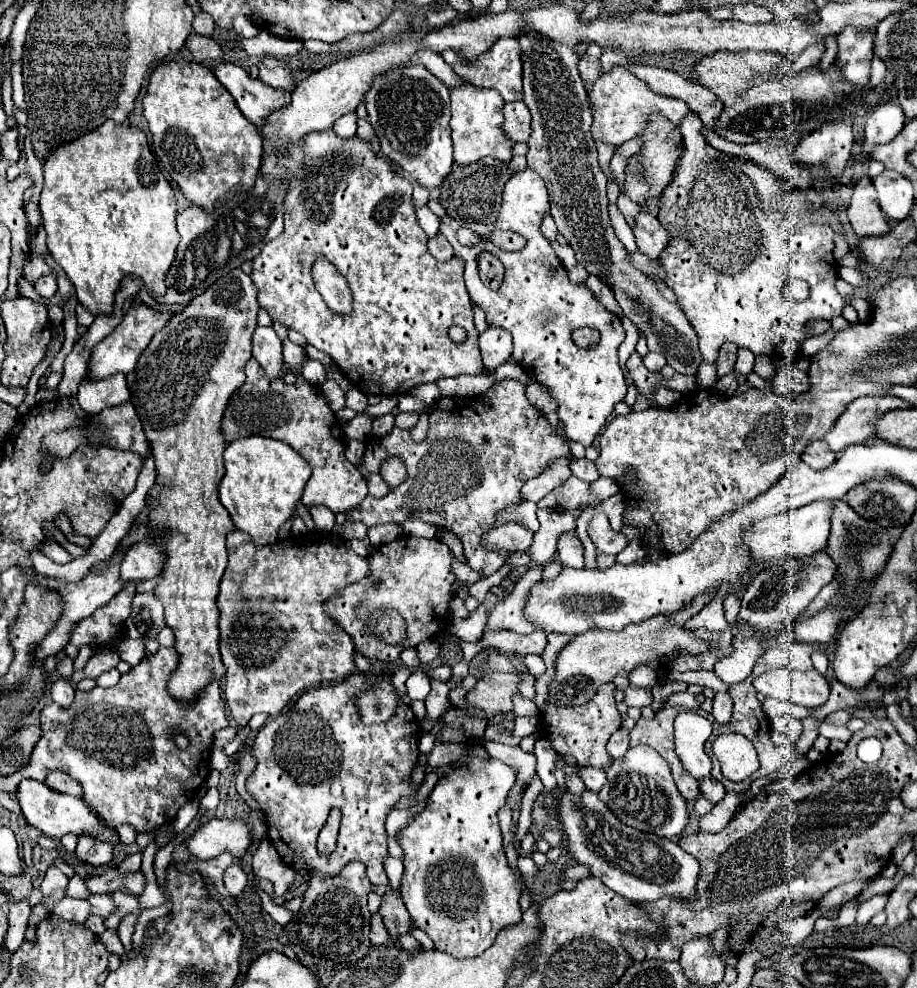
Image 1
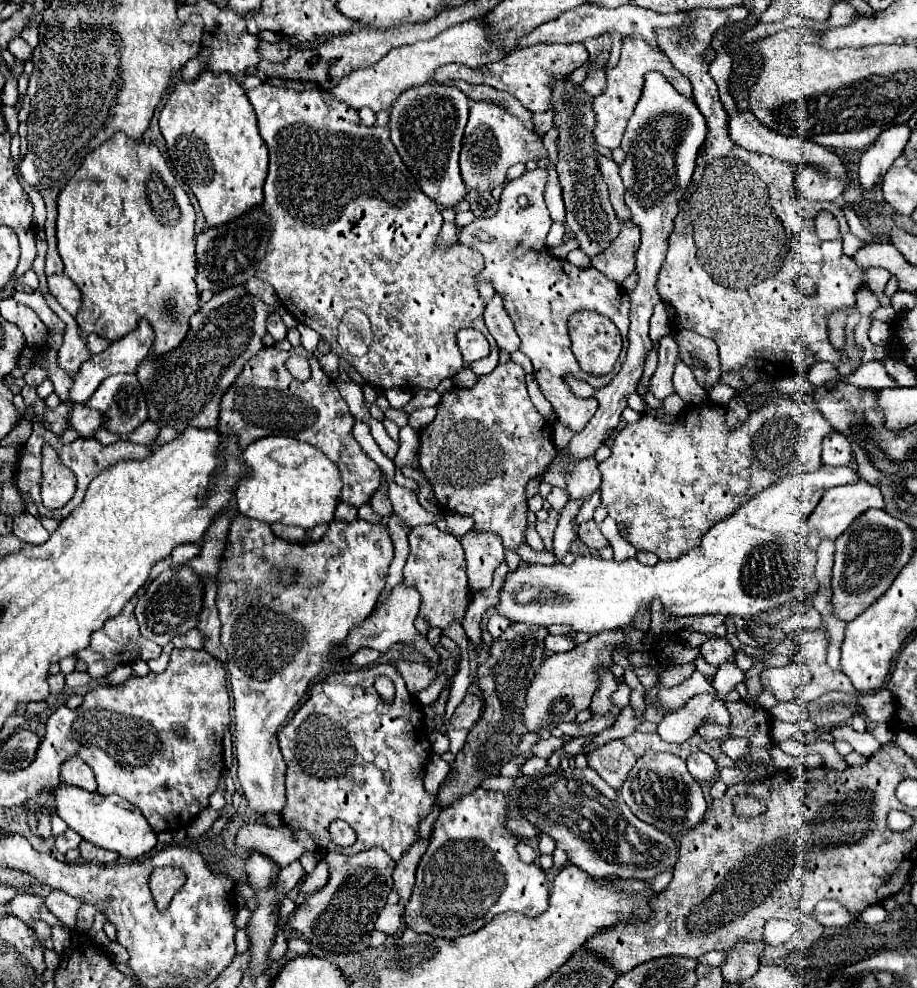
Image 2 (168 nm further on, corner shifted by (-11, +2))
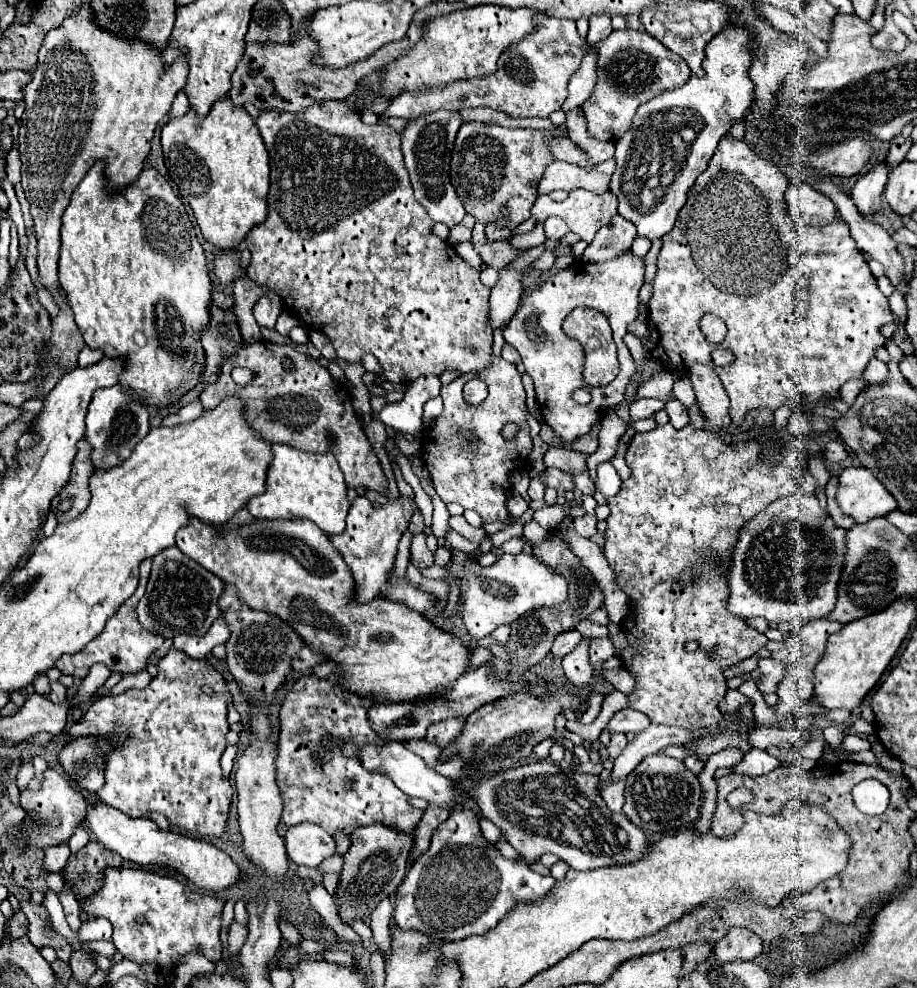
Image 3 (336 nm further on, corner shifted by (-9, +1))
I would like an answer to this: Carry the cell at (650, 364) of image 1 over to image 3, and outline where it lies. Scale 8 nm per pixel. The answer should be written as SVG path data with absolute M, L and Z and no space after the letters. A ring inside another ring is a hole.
M640 398L640 400L630 404L630 418L632 420L650 418L654 412L658 412L662 408L664 408L664 402L658 398Z

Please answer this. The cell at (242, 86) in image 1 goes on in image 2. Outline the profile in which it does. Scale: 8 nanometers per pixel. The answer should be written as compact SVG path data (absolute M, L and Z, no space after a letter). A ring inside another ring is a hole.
M262 83L256 89L248 91L248 99L254 105L254 111L258 115L260 135L266 141L268 151L270 151L270 171L268 171L266 185L264 185L264 207L268 209L268 215L272 217L272 237L268 241L266 255L260 261L258 269L256 269L256 277L262 279L262 281L268 281L276 289L276 295L278 295L282 307L288 309L300 323L304 323L304 325L312 327L316 333L320 333L320 337L330 343L330 347L332 347L334 353L338 353L340 357L344 357L366 379L366 383L370 383L372 387L376 387L380 391L386 391L390 387L402 387L402 389L414 389L414 387L436 389L436 385L440 381L444 381L446 377L452 377L458 371L462 371L464 359L462 359L462 353L460 353L460 349L456 345L456 333L460 329L464 329L464 327L482 331L484 337L490 343L490 355L486 359L474 361L470 365L470 369L478 377L492 373L496 369L496 365L498 365L498 353L496 351L500 351L500 349L496 349L496 341L492 341L492 335L488 333L488 329L484 325L484 317L482 317L482 313L484 313L484 301L482 301L482 297L478 293L478 287L476 287L476 273L480 273L480 269L484 269L482 255L478 251L470 249L470 247L460 245L460 243L456 243L456 245L452 245L448 249L438 249L436 239L438 239L438 231L440 231L440 227L444 223L442 221L442 213L440 213L438 205L420 191L420 187L414 181L412 173L402 163L400 155L396 153L396 147L390 141L388 127L380 127L380 125L366 127L366 125L362 125L362 121L358 117L358 111L356 109L348 109L348 105L344 105L344 101L332 101L332 97L328 97L328 91L322 91L322 93L320 91L298 93L298 91L292 91L292 89L278 89L278 87ZM350 307L360 309L362 313L366 313L368 319L372 319L374 343L372 343L370 351L364 357L352 357L350 353L340 351L338 341L336 341L338 323L342 321L342 315Z

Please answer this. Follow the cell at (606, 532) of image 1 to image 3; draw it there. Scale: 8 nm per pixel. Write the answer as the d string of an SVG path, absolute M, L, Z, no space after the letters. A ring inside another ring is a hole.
M582 516L574 520L574 528L582 538L592 538L596 534L596 516Z

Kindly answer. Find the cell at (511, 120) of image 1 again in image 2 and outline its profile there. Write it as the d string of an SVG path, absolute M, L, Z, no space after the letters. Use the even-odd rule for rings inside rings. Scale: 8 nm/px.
M546 111L546 113L534 113L534 125L536 125L536 133L544 135L552 129L554 125L554 113Z

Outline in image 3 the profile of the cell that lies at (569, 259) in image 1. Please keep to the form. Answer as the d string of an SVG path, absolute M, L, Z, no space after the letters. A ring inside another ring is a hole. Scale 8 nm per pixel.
M556 216L546 218L544 230L546 230L546 236L552 238L552 240L560 240L560 238L564 238L564 236L570 232L568 224L566 224L562 218L556 218Z

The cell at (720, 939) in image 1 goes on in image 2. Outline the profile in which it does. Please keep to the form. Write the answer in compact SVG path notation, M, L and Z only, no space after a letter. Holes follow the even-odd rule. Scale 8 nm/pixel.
M711 951L698 958L702 964L707 964L712 967L720 966L726 959L727 953L720 951Z

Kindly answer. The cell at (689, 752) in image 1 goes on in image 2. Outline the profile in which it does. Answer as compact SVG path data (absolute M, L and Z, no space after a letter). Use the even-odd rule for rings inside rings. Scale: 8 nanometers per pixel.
M702 751L692 753L692 755L686 759L686 763L688 763L688 771L690 771L690 773L694 775L694 779L698 779L698 781L710 781L710 779L714 779L716 773L718 773L718 767L716 767L714 759L712 759L710 755L702 753Z

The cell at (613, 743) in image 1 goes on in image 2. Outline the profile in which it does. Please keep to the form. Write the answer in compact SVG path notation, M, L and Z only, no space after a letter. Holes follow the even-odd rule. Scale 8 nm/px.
M622 739L612 740L588 753L588 767L592 767L616 791L620 791L634 765L636 755L628 751Z

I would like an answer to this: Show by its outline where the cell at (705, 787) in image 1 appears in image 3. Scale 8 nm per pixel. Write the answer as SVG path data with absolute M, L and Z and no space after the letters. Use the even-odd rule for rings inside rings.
M752 748L742 758L742 762L738 762L738 764L732 766L732 772L734 774L744 774L744 776L762 776L762 774L772 772L778 766L780 766L780 760L778 758L770 756L766 750Z

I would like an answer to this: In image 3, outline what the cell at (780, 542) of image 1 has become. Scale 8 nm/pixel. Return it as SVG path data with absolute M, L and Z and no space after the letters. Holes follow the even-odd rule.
M844 468L840 472L836 504L846 516L854 518L856 524L886 516L896 508L890 492L864 468Z

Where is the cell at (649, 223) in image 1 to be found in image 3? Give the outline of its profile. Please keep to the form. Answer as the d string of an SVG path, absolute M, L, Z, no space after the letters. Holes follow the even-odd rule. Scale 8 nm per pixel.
M564 136L564 138L550 138L548 144L550 144L550 150L552 150L554 158L578 164L578 166L582 166L586 170L594 170L596 168L596 164L590 164L588 156L568 136Z

